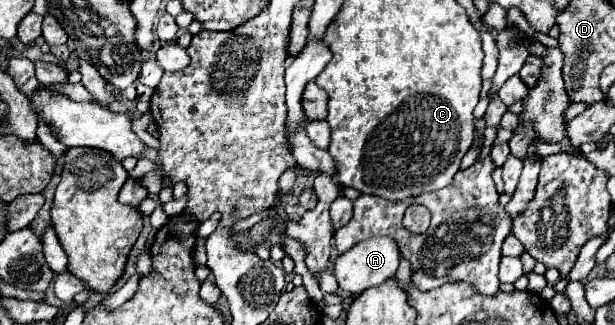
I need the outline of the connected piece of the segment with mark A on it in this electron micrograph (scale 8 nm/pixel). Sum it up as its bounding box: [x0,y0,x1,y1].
[334,237,400,293]

